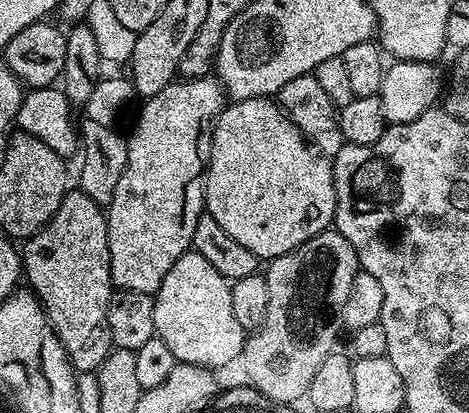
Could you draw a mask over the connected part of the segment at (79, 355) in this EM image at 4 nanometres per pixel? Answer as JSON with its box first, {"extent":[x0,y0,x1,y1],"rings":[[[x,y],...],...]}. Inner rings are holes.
{"extent":[21,191,116,373],"rings":[[[68,191],[60,207],[38,233],[21,246],[25,280],[56,331],[70,365],[78,373],[93,373],[112,348],[108,303],[116,286],[110,274],[108,227],[103,206],[81,191]]]}

